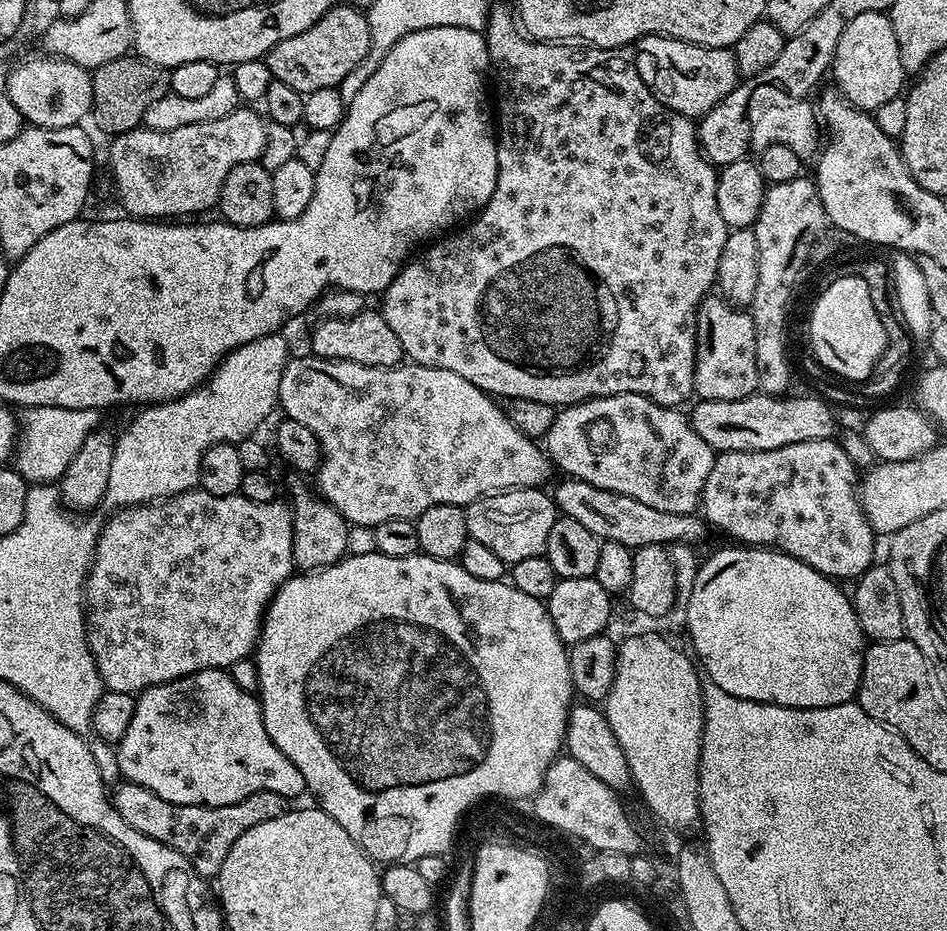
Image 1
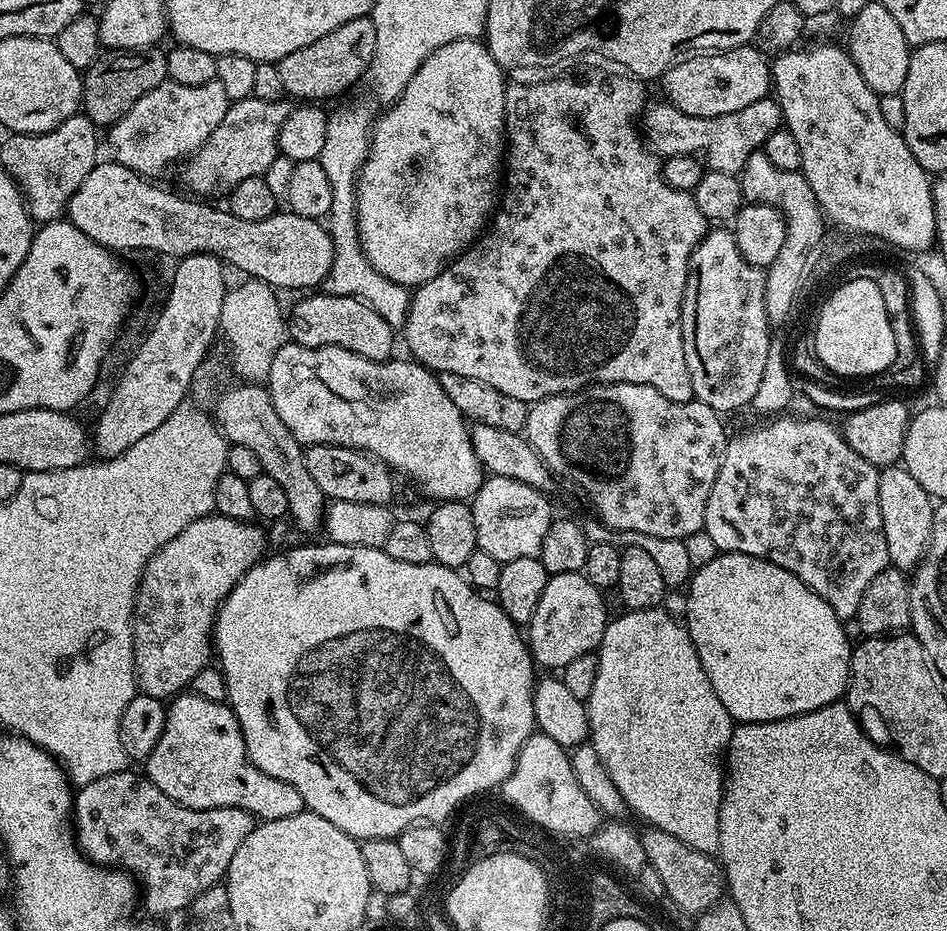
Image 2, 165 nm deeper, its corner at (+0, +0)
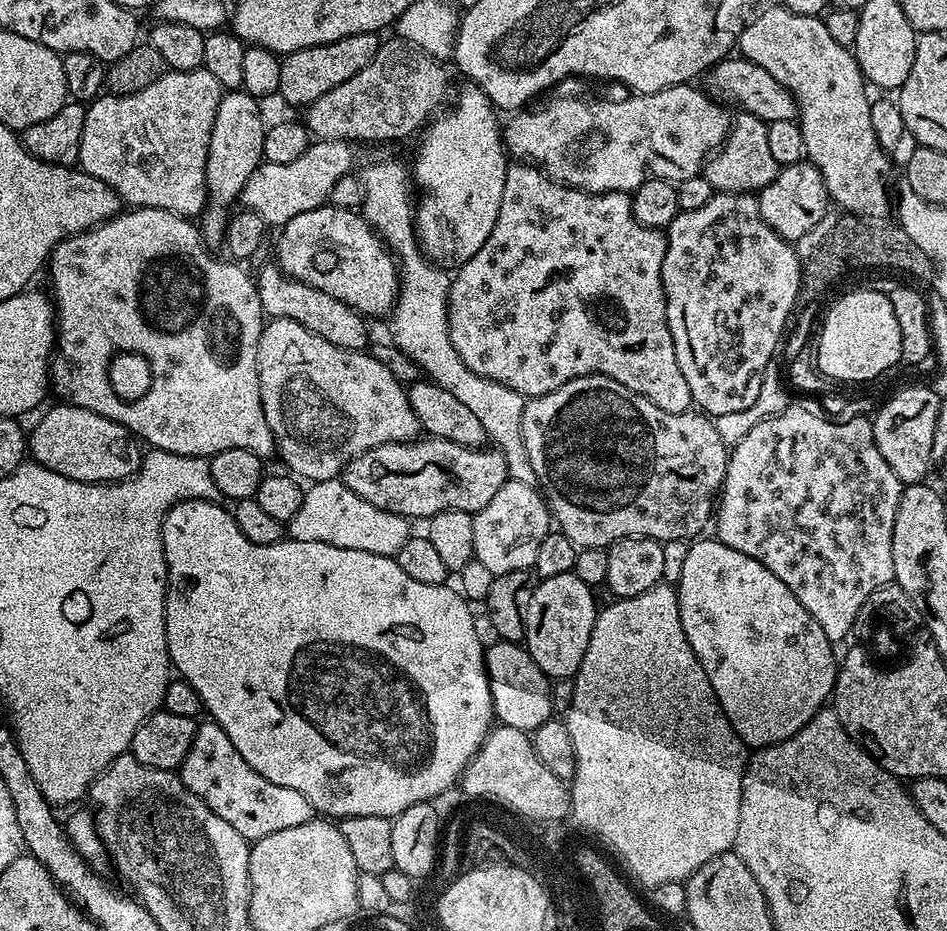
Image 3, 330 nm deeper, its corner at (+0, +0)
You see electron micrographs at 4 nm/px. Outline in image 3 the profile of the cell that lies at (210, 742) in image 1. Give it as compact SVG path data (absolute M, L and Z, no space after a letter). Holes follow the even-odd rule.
M214 722L207 723L197 723L194 742L178 769L179 778L190 794L198 794L198 798L202 798L202 802L206 802L206 806L218 814L218 818L230 822L230 826L234 826L234 830L238 830L238 834L249 842L266 838L266 834L278 834L278 830L290 830L290 826L302 826L307 820L313 819L314 809L306 798L302 798L302 794L298 794L298 790L283 788L262 778L262 774L258 774L258 770L254 770L250 762L238 754L238 750L234 750L234 742L230 742L226 730Z

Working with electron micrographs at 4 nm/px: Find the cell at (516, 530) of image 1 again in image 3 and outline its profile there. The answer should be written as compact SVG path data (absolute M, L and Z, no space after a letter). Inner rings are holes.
M508 479L502 486L502 490L498 490L498 494L494 494L494 498L486 502L486 506L482 506L482 510L473 515L472 521L476 551L474 559L482 562L482 566L487 566L493 576L501 576L523 568L535 569L538 546L542 546L542 538L546 538L546 534L550 531L550 513L547 500L533 485L527 484L525 480Z

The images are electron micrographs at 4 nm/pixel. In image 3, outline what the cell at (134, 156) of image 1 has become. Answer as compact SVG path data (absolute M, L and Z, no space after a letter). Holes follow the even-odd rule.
M393 38L393 40L385 39L381 43L380 48L375 52L370 65L364 66L362 70L354 74L353 78L348 78L346 82L342 82L340 86L328 90L326 94L322 94L321 98L316 99L313 104L305 107L303 113L305 116L302 116L305 127L313 137L319 140L347 141L351 144L358 144L360 140L364 142L388 142L394 139L400 140L406 138L412 133L415 135L429 121L429 118L443 107L441 104L446 96L446 90L448 88L448 78L443 68L444 66L438 60L425 55L419 49L413 48L409 41L399 38Z

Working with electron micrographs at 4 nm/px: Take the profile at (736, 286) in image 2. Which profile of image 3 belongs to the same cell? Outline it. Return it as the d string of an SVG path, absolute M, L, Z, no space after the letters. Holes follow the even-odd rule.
M716 192L710 198L710 202L706 202L706 206L698 206L698 210L690 210L689 212L680 212L677 214L675 218L668 223L666 235L668 238L666 258L662 258L662 286L664 287L664 296L668 299L666 318L668 319L668 325L670 326L670 334L674 338L674 354L678 358L678 370L682 370L682 375L684 375L686 382L690 386L693 405L695 405L701 413L707 414L712 418L721 416L722 414L734 414L737 410L746 410L750 406L754 406L754 398L758 398L758 390L762 390L762 386L759 384L759 378L756 378L756 372L758 372L758 348L762 348L762 334L778 332L778 318L784 318L785 312L788 312L788 307L791 307L792 297L795 295L797 286L796 270L801 260L795 252L793 245L789 243L789 241L783 240L782 237L779 236L779 234L762 218L759 199L757 199L755 195L747 192Z

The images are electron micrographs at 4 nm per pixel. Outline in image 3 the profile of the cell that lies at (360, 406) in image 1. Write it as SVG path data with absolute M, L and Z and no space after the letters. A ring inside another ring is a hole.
M269 319L262 330L262 338L258 342L258 382L260 383L260 393L262 394L262 410L266 414L266 422L270 422L270 430L276 439L276 451L279 459L284 460L328 460L327 475L332 478L339 477L355 456L370 450L374 446L383 444L401 444L407 440L417 439L421 435L422 429L414 410L408 401L408 394L403 383L396 380L389 370L386 370L382 363L376 362L367 351L351 352L345 348L334 346L326 342L326 338L318 338L306 326L302 326L293 320L273 320Z

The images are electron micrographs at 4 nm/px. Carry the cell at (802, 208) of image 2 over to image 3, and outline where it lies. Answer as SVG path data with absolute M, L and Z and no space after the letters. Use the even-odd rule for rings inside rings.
M743 110L735 113L727 138L708 157L702 169L706 182L710 182L710 186L716 192L756 194L770 182L774 182L774 178L780 173L782 166L778 162L774 162L770 145L766 139L767 129L767 123L758 119L754 114Z

